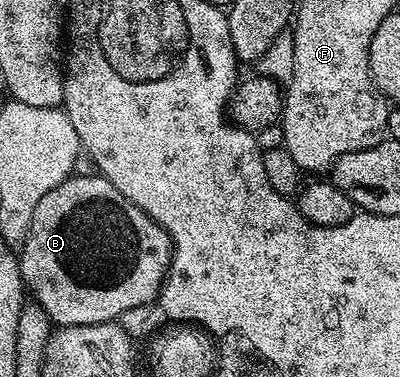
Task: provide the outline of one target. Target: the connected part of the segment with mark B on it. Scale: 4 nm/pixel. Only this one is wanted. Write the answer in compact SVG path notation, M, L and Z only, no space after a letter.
M74 174L59 186L55 186L55 190L51 190L51 194L43 194L39 206L35 206L35 218L31 218L31 230L19 249L22 282L31 293L32 299L47 313L54 325L63 328L80 324L108 324L116 321L125 310L156 301L161 295L161 285L164 284L165 276L169 272L171 257L173 257L173 244L169 240L169 233L165 231L164 226L155 223L146 212L139 210L139 206L135 206L135 202L123 198L123 194L119 194L119 190L115 190L115 186L111 186L109 179L100 174Z

